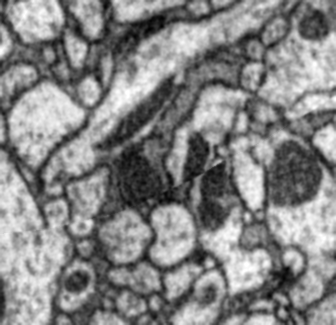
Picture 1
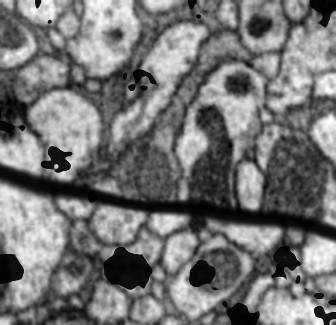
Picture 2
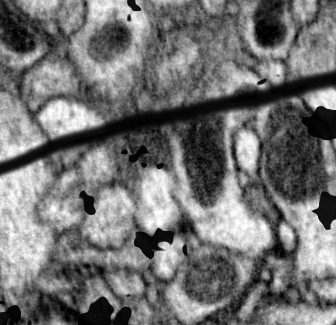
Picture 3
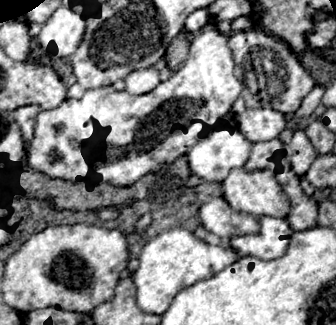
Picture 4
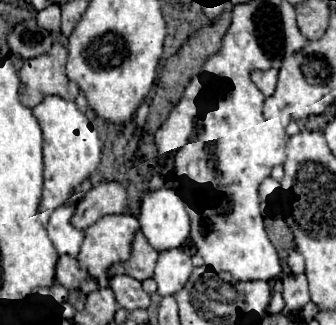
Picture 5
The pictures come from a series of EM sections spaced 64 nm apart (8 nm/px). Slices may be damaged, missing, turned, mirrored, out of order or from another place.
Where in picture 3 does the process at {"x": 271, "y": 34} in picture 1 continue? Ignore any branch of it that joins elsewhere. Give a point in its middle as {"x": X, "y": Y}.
{"x": 305, "y": 4}

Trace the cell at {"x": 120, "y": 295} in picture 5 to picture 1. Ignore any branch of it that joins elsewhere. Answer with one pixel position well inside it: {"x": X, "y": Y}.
{"x": 128, "y": 305}

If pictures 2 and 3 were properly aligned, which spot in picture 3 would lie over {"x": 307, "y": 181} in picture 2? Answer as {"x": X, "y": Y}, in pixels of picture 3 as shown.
{"x": 304, "y": 146}

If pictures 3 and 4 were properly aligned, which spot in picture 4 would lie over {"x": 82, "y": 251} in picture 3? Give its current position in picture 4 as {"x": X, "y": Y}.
{"x": 292, "y": 199}

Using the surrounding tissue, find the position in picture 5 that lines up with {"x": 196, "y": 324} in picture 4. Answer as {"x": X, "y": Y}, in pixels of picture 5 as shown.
{"x": 5, "y": 135}

